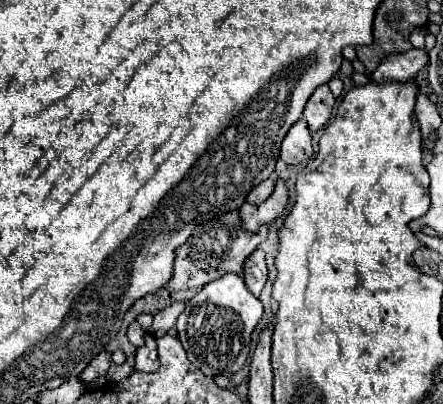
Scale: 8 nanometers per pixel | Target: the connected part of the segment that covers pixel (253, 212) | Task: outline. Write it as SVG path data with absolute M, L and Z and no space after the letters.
M278 179L274 193L264 203L260 203L260 205L244 203L240 207L238 213L240 213L242 229L248 233L256 233L262 225L272 225L282 215L286 205L288 205L288 191L286 191L284 183Z

